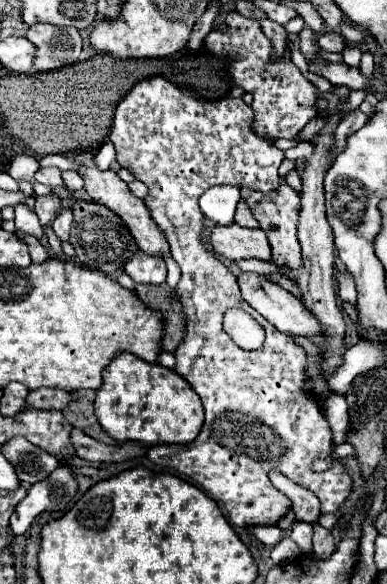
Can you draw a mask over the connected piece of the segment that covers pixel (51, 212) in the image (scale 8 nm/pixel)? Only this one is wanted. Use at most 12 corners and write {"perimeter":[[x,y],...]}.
{"perimeter":[[51,193],[37,197],[35,213],[47,225],[61,211],[61,199]]}

